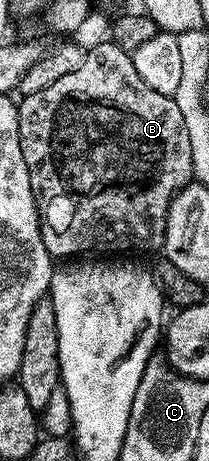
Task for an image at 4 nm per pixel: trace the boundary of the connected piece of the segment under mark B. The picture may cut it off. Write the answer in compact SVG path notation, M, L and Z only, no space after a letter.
M105 42L105 44L99 44L92 52L88 51L83 57L81 66L77 66L77 70L71 71L69 74L65 74L65 78L57 78L57 82L53 82L53 86L45 86L45 90L37 90L37 94L29 94L23 96L18 101L19 105L19 137L21 138L21 154L25 158L25 166L29 170L29 182L31 183L31 189L35 195L35 205L39 211L39 229L43 235L43 241L45 246L49 250L49 254L53 258L59 258L59 256L71 256L67 258L75 258L78 252L87 252L83 254L103 254L99 252L127 252L130 248L155 248L158 249L163 242L163 235L165 234L165 226L167 225L167 215L169 214L169 206L171 205L171 199L186 186L186 184L192 183L193 180L193 150L189 146L189 130L185 130L185 118L181 118L181 110L177 106L174 96L166 96L165 94L157 94L157 90L152 90L141 79L141 74L137 74L137 66L133 66L131 61L131 53L126 52L123 49L119 49L118 46L112 42Z

